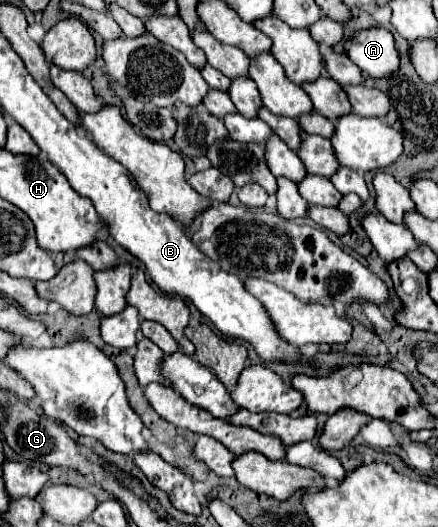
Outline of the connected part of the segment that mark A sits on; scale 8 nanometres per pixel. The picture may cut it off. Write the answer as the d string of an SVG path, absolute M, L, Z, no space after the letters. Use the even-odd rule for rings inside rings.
M369 28L369 30L361 30L353 40L345 42L345 52L349 54L349 58L361 68L361 72L365 72L371 78L387 78L391 76L395 70L399 70L401 60L399 60L399 50L395 46L393 34L385 28Z

